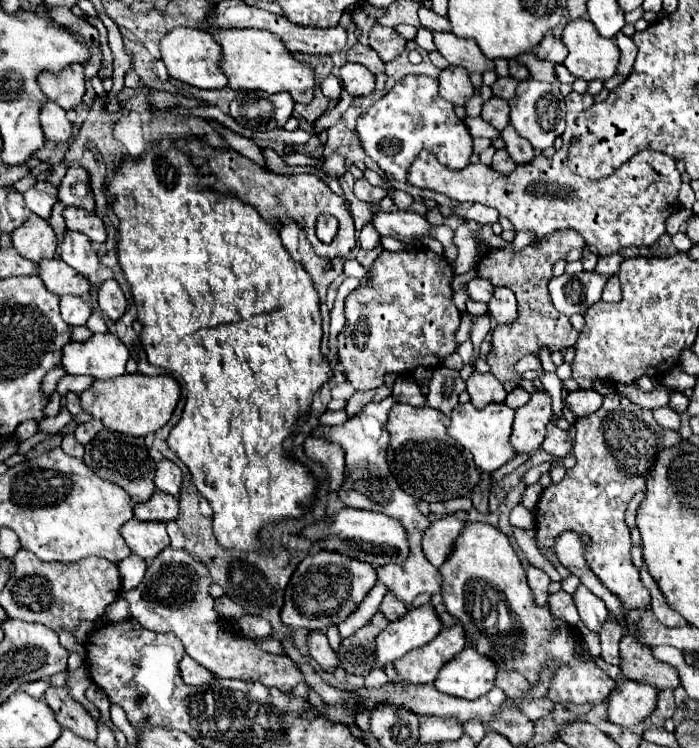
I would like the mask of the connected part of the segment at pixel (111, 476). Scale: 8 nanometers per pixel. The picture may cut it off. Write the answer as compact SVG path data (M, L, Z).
M103 428L85 446L85 458L83 460L103 480L109 480L109 482L115 482L115 484L123 486L129 492L129 496L133 498L133 502L145 502L155 492L155 484L153 484L155 460L149 456L149 450L147 450L143 438L117 434L117 432L111 432L111 430Z

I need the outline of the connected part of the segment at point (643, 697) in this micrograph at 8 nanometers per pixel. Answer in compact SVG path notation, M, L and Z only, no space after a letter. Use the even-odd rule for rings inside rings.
M623 680L607 698L607 718L613 724L631 728L643 722L657 702L657 690L633 680Z

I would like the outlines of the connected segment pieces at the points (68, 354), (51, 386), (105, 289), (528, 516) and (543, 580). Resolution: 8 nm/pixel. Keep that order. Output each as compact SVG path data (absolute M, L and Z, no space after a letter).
M111 332L93 334L85 342L69 342L63 348L63 368L67 374L89 374L93 378L113 378L125 374L129 360L127 346Z
M61 366L53 368L53 370L45 376L45 380L43 380L43 390L51 396L51 394L53 394L53 390L55 390L55 386L57 386L57 382L59 382L63 376L65 376L65 372L63 372L63 368L61 368Z
M111 278L111 280L101 284L101 288L99 288L99 308L111 320L119 320L125 314L127 300L125 300L125 294L123 294L121 286L117 284L117 280Z
M517 504L515 508L513 508L513 512L511 512L511 524L513 526L517 526L517 528L523 528L523 530L527 530L527 528L531 528L533 526L533 512L531 510L527 510L523 504Z
M529 566L529 568L527 568L527 580L529 580L529 588L531 588L533 594L535 594L537 604L545 604L545 602L547 602L547 596L549 596L547 588L549 588L549 584L551 584L549 576L547 576L543 570L539 570L539 568L535 568L535 566Z

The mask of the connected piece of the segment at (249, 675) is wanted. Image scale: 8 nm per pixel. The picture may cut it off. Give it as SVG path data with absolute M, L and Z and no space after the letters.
M167 546L155 560L149 562L143 582L121 594L127 600L131 616L147 630L173 632L185 646L185 652L209 668L217 678L239 678L259 680L261 684L291 692L295 684L303 680L303 674L287 656L275 656L259 650L251 638L233 636L219 624L217 612L213 610L213 598L209 596L211 574L197 558L191 558L185 550Z

